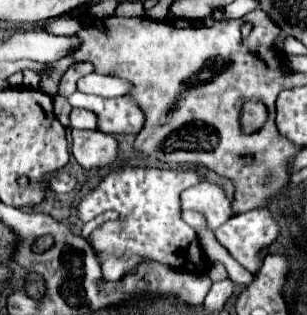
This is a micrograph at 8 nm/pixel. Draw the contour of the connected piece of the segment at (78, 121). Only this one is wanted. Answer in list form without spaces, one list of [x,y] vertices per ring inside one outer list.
[[[73,107],[69,121],[71,121],[71,127],[75,127],[75,129],[97,129],[97,117],[95,117],[95,113],[91,113],[87,109]]]

